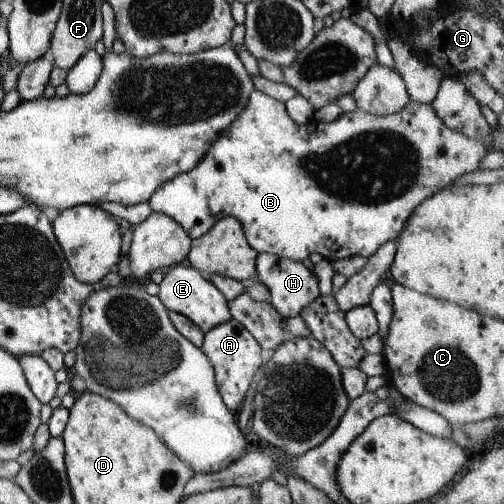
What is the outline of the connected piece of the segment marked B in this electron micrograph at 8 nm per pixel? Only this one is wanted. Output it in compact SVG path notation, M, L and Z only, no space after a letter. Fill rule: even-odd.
M254 89L248 96L247 106L245 106L243 112L211 144L209 150L205 152L205 156L188 172L177 174L174 178L159 186L149 197L148 204L153 212L175 219L175 222L191 239L205 234L221 217L232 216L239 221L247 244L257 254L267 253L304 263L307 263L309 254L313 253L320 254L322 258L329 259L331 262L340 258L349 258L349 256L363 256L363 258L368 259L379 246L398 238L406 218L423 199L429 198L434 192L438 192L444 187L451 186L463 174L478 169L479 162L492 148L493 132L500 129L501 127L490 128L486 138L467 138L461 132L447 128L437 118L431 104L412 101L407 102L399 112L386 116L371 115L356 109L351 110L351 112L341 112L335 120L328 123L317 122L311 117L306 124L297 125L287 116L283 103Z

